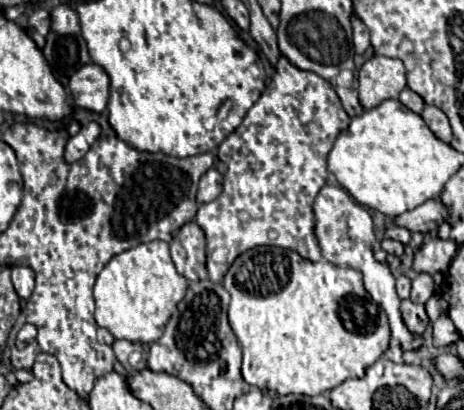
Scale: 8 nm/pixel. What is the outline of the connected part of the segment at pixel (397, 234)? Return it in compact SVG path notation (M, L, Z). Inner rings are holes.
M390 227L390 229L386 229L386 237L408 245L408 241L410 241L410 231L404 229L404 227Z

